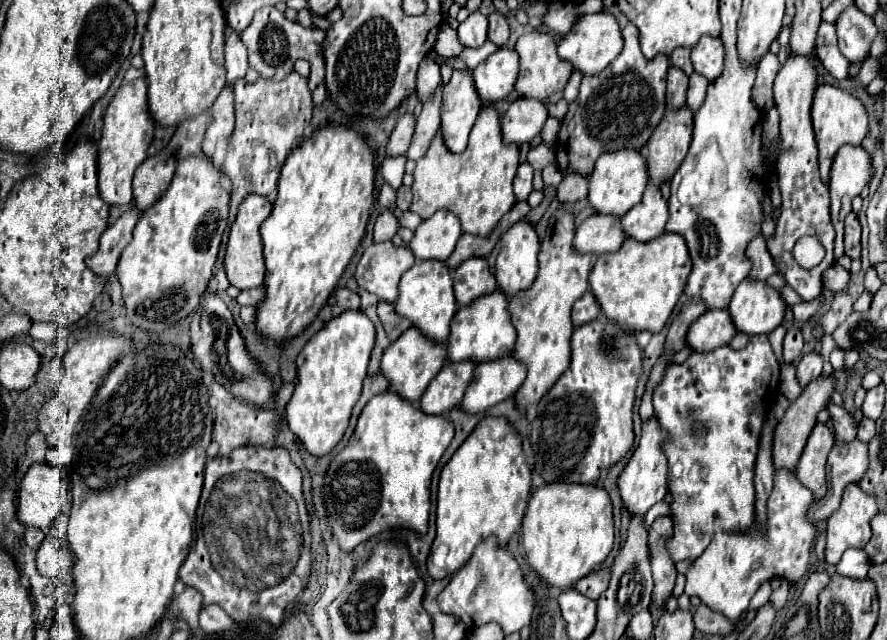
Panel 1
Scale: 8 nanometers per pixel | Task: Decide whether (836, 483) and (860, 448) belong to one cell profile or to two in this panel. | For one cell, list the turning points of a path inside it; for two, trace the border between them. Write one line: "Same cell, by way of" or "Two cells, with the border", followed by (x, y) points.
Same cell, by way of (848, 477)

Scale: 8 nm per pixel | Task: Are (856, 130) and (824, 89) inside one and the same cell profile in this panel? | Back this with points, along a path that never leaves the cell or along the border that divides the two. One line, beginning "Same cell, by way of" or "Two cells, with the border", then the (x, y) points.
Same cell, by way of (834, 100)

